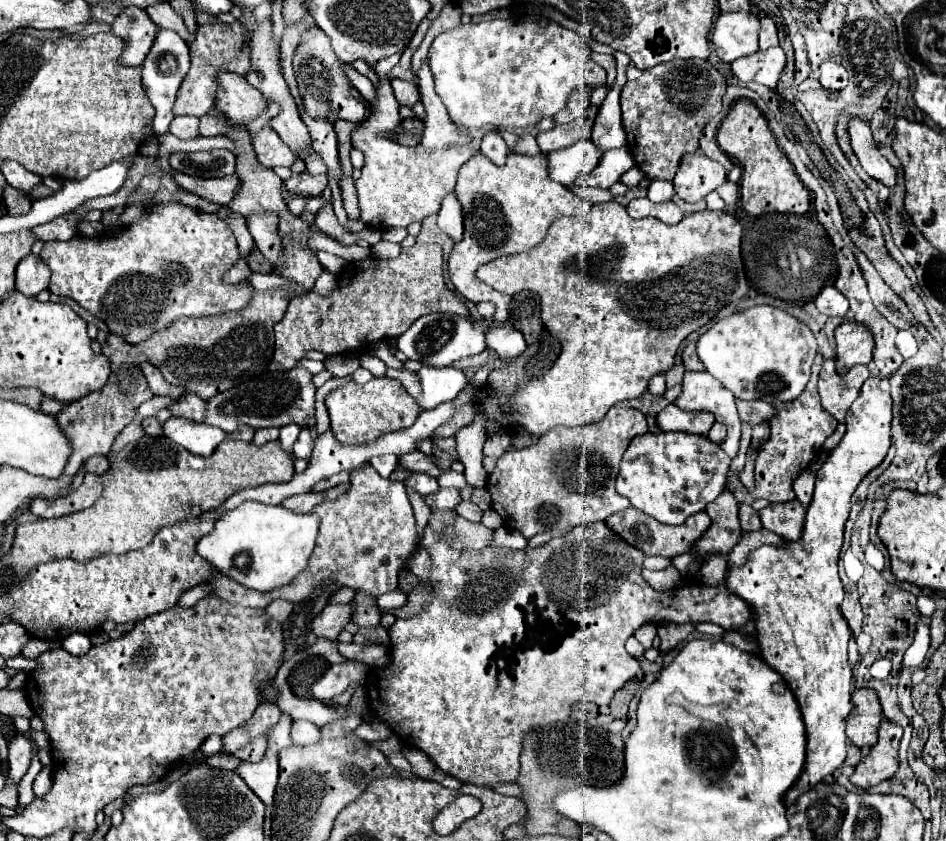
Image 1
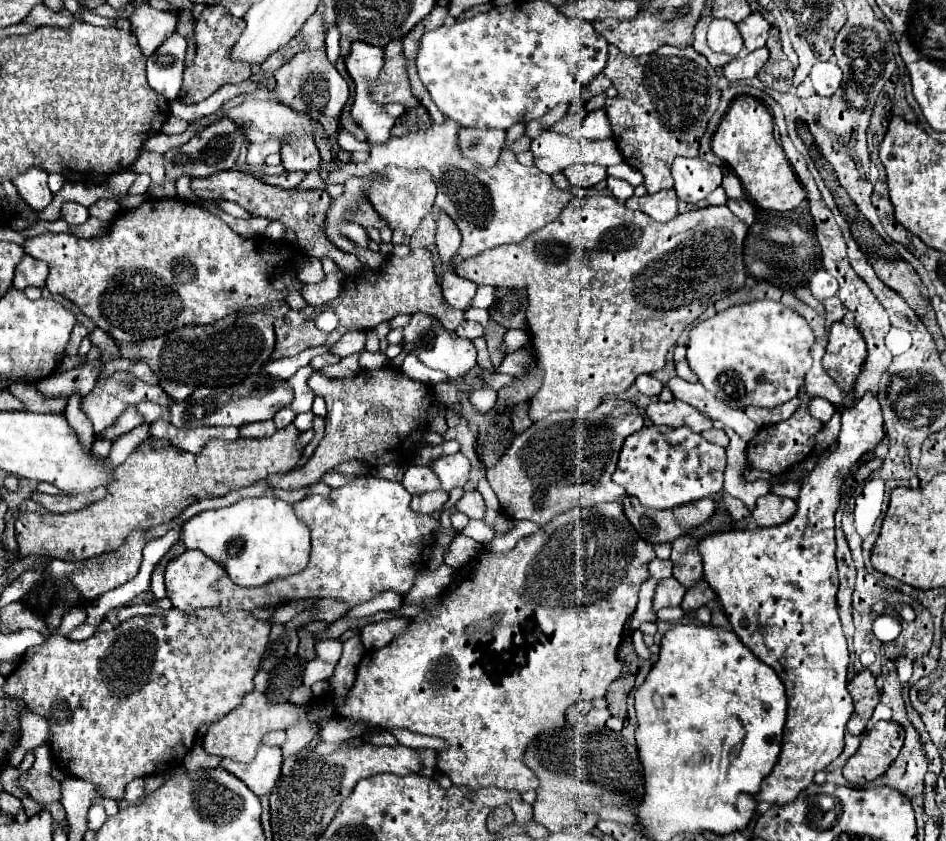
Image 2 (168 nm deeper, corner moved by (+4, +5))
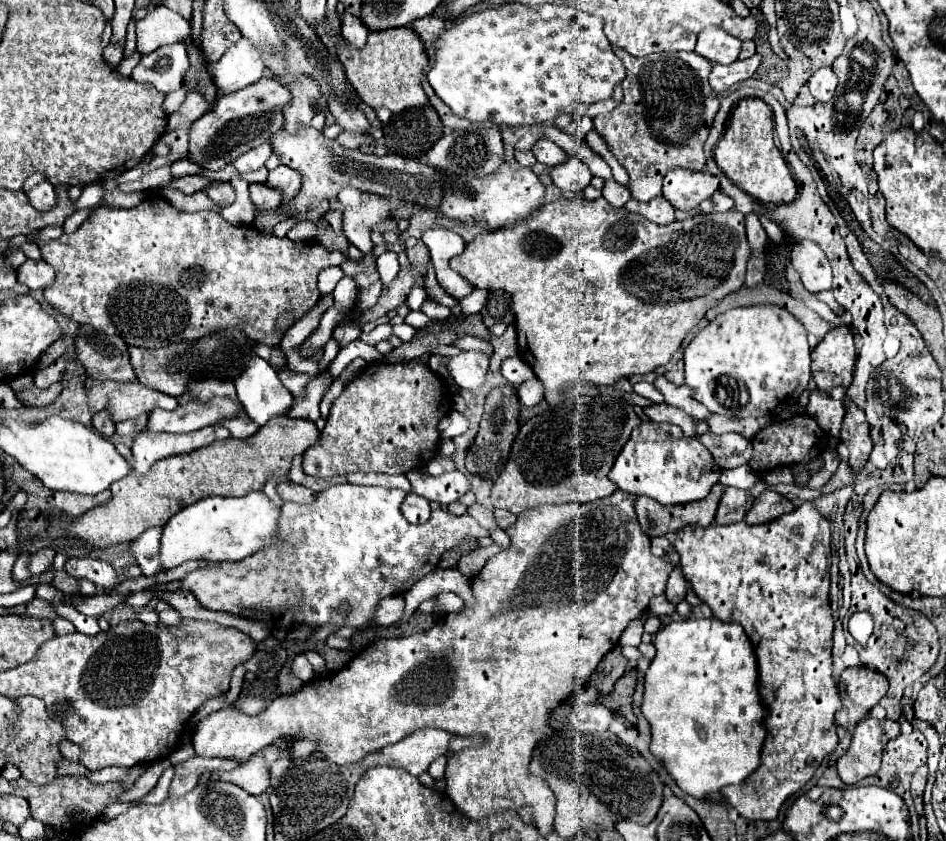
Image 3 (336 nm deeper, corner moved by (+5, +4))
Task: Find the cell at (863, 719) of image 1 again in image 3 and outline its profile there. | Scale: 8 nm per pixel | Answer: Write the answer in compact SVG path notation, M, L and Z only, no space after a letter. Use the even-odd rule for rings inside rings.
M863 665L845 669L839 679L843 709L835 715L837 725L853 729L879 703L879 699L887 693L887 687L889 681L879 671Z

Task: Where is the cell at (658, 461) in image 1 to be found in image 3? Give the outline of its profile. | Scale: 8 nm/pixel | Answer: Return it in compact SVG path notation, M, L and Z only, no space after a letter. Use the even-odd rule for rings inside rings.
M641 423L621 449L609 479L621 491L631 495L645 495L661 505L681 505L705 499L715 483L719 483L721 467L715 457L695 439L685 437L679 427L671 423Z

